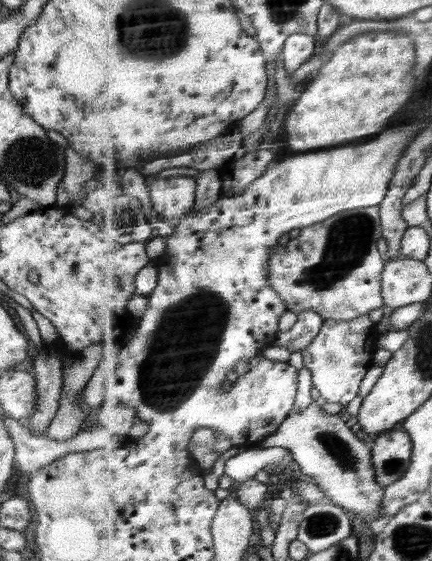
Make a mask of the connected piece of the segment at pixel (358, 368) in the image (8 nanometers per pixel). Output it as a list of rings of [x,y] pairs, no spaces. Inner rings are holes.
[[[366,315],[354,321],[328,318],[316,341],[303,351],[304,364],[313,375],[313,385],[327,402],[342,403],[347,408],[359,396],[362,381],[373,365],[372,355],[376,351],[379,336],[377,324]]]

